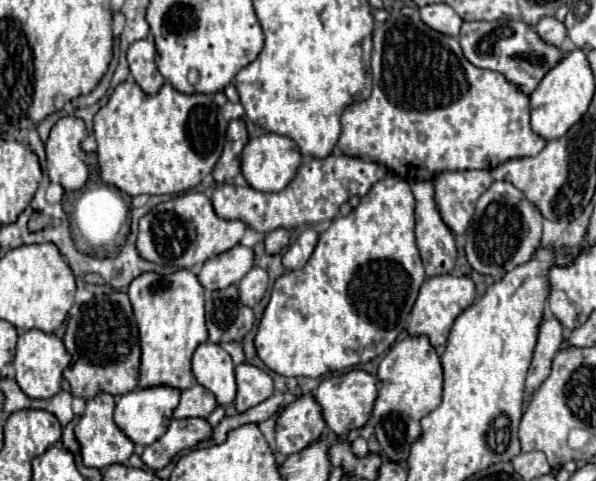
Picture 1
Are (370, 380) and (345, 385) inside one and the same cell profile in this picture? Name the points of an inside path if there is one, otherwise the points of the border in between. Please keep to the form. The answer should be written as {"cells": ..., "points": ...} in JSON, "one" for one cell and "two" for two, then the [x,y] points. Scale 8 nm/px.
{"cells":"one","points":[[359,377]]}

